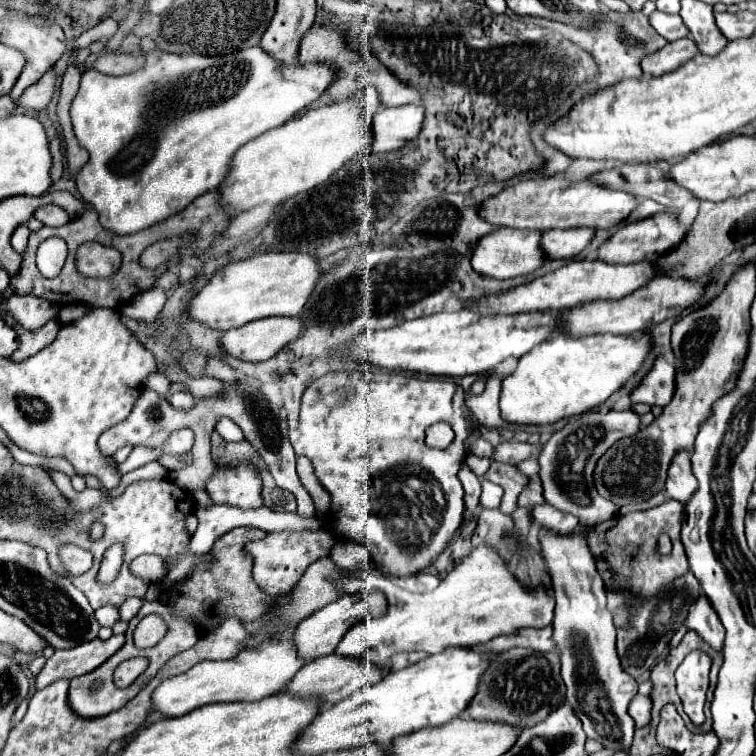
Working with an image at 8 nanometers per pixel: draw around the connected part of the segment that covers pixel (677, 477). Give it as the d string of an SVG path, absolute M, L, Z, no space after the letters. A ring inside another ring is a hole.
M679 452L671 466L669 466L669 476L667 476L667 494L669 498L681 502L683 506L689 502L689 496L693 496L693 492L697 490L697 480L691 472L691 464L689 464L689 454L687 452Z

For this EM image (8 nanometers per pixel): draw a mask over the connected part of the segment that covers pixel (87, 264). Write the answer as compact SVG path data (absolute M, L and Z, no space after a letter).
M97 242L81 244L77 250L77 270L83 276L107 278L117 272L121 264L121 254L115 248L105 248Z

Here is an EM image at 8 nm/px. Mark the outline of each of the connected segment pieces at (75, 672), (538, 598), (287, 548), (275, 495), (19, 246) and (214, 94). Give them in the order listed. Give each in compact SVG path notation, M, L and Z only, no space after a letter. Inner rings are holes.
M111 636L109 640L95 638L93 642L79 644L71 650L55 650L45 662L43 670L35 676L35 688L41 690L59 678L75 678L101 666L125 644L125 636Z
M481 546L453 568L441 580L437 590L407 592L393 586L389 596L389 612L381 618L353 624L339 642L335 654L369 660L381 672L389 674L393 670L391 656L399 652L423 650L427 654L437 654L445 648L485 644L491 638L509 634L517 628L549 626L553 620L553 606L555 602L545 596L543 588L531 594L513 578L495 550Z
M283 530L271 532L263 540L251 542L247 548L255 560L253 580L267 596L283 596L289 594L299 578L305 574L305 568L319 560L321 556L329 556L335 544L335 536L327 530Z
M263 488L263 500L265 500L265 506L269 506L275 512L295 512L297 510L295 496L283 488Z
M21 224L21 226L13 232L13 236L11 236L11 246L15 248L15 252L23 254L23 250L25 250L25 246L27 246L29 234L31 234L31 230L27 228L27 224Z
M259 46L215 58L167 52L151 52L145 54L145 58L147 64L141 70L125 76L107 76L97 70L83 72L79 90L71 102L73 132L79 144L87 148L91 156L75 178L77 190L81 192L83 200L97 210L101 226L115 234L135 234L145 230L171 214L181 212L197 196L215 190L229 170L231 156L243 144L291 120L299 110L317 100L335 78L335 72L329 66L285 66L275 62ZM193 72L195 92L187 92L181 88L181 84Z

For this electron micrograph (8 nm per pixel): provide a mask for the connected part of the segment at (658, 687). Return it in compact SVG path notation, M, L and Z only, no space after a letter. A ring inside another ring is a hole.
M687 632L687 634L683 636L681 644L679 644L677 648L673 648L673 650L669 652L669 656L667 656L665 660L661 660L661 662L651 670L651 680L653 680L653 684L655 684L653 694L651 694L653 704L655 704L655 706L653 706L653 722L651 722L651 726L657 726L657 712L659 712L665 704L674 704L685 721L687 728L694 733L699 732L699 728L691 722L682 710L682 702L677 694L675 681L675 670L677 670L677 666L683 662L683 658L685 658L691 650L695 650L695 648L699 648L699 646L707 646L707 644L699 638L697 632Z

